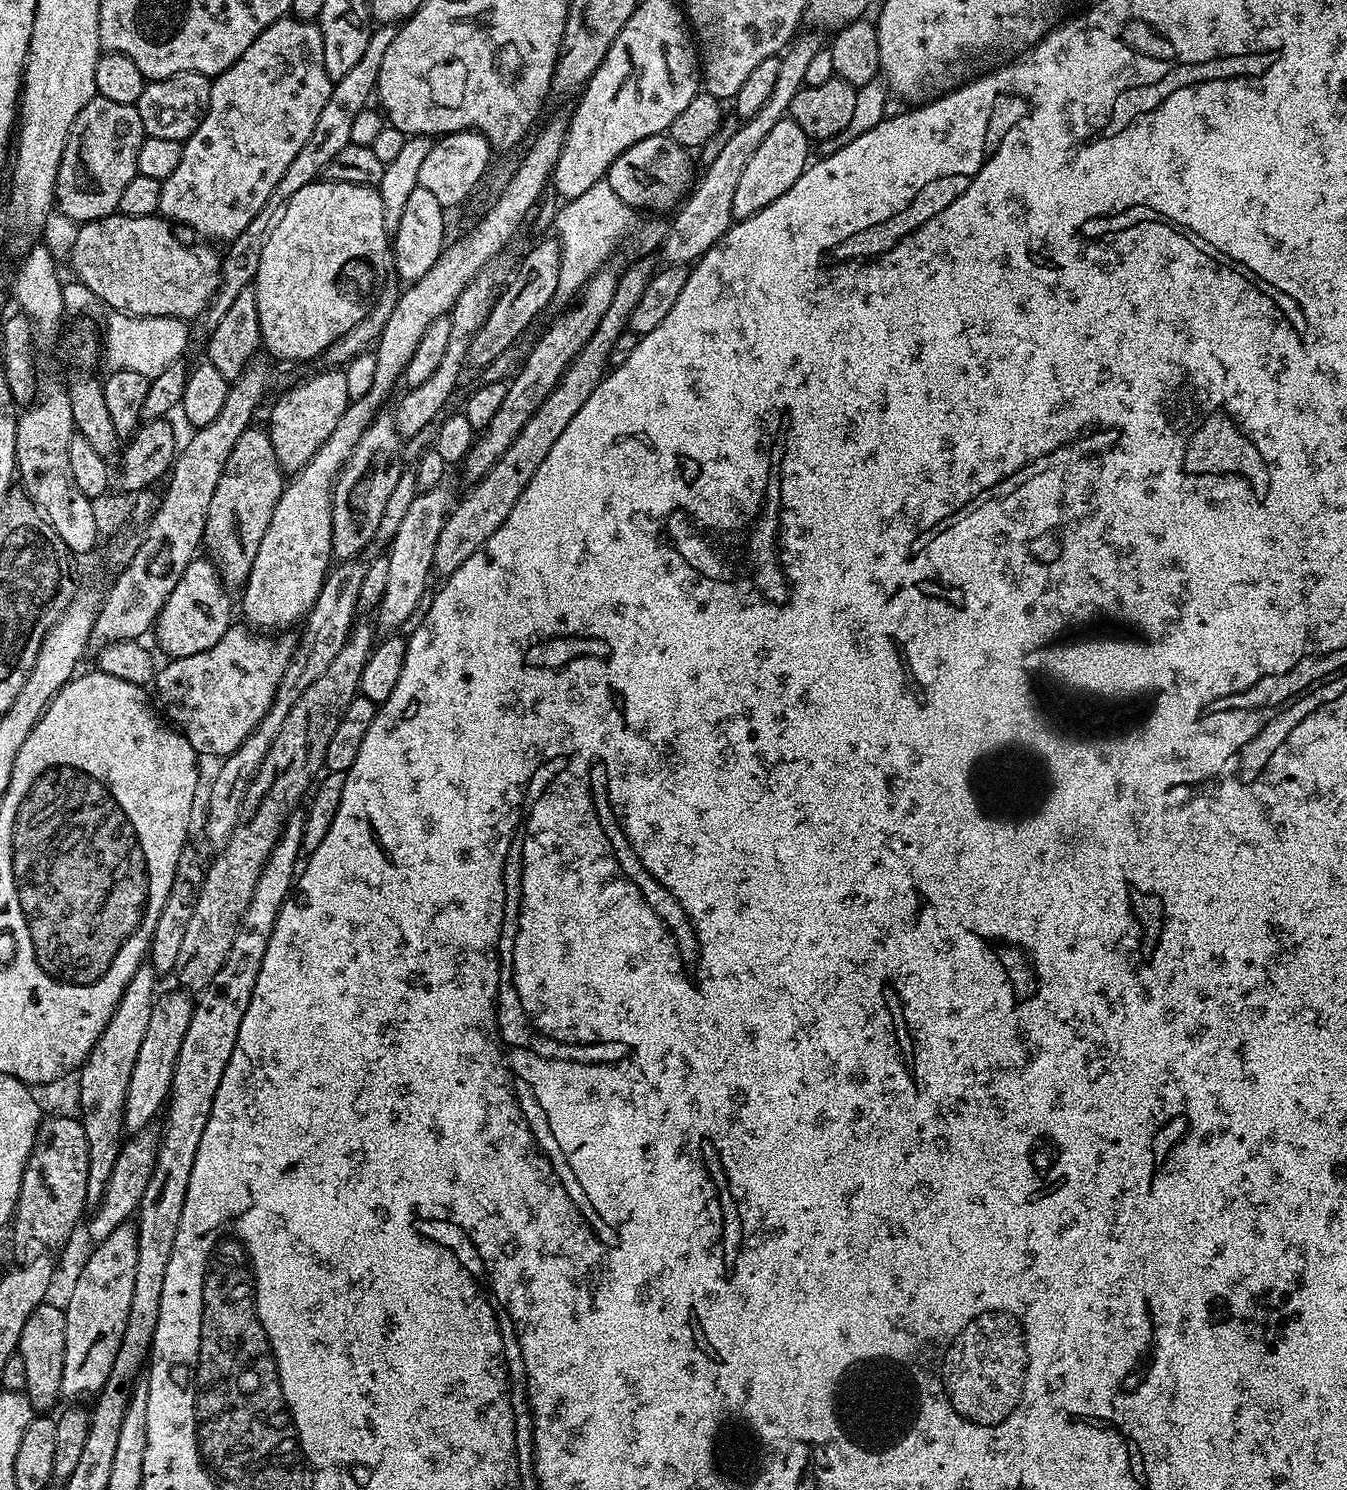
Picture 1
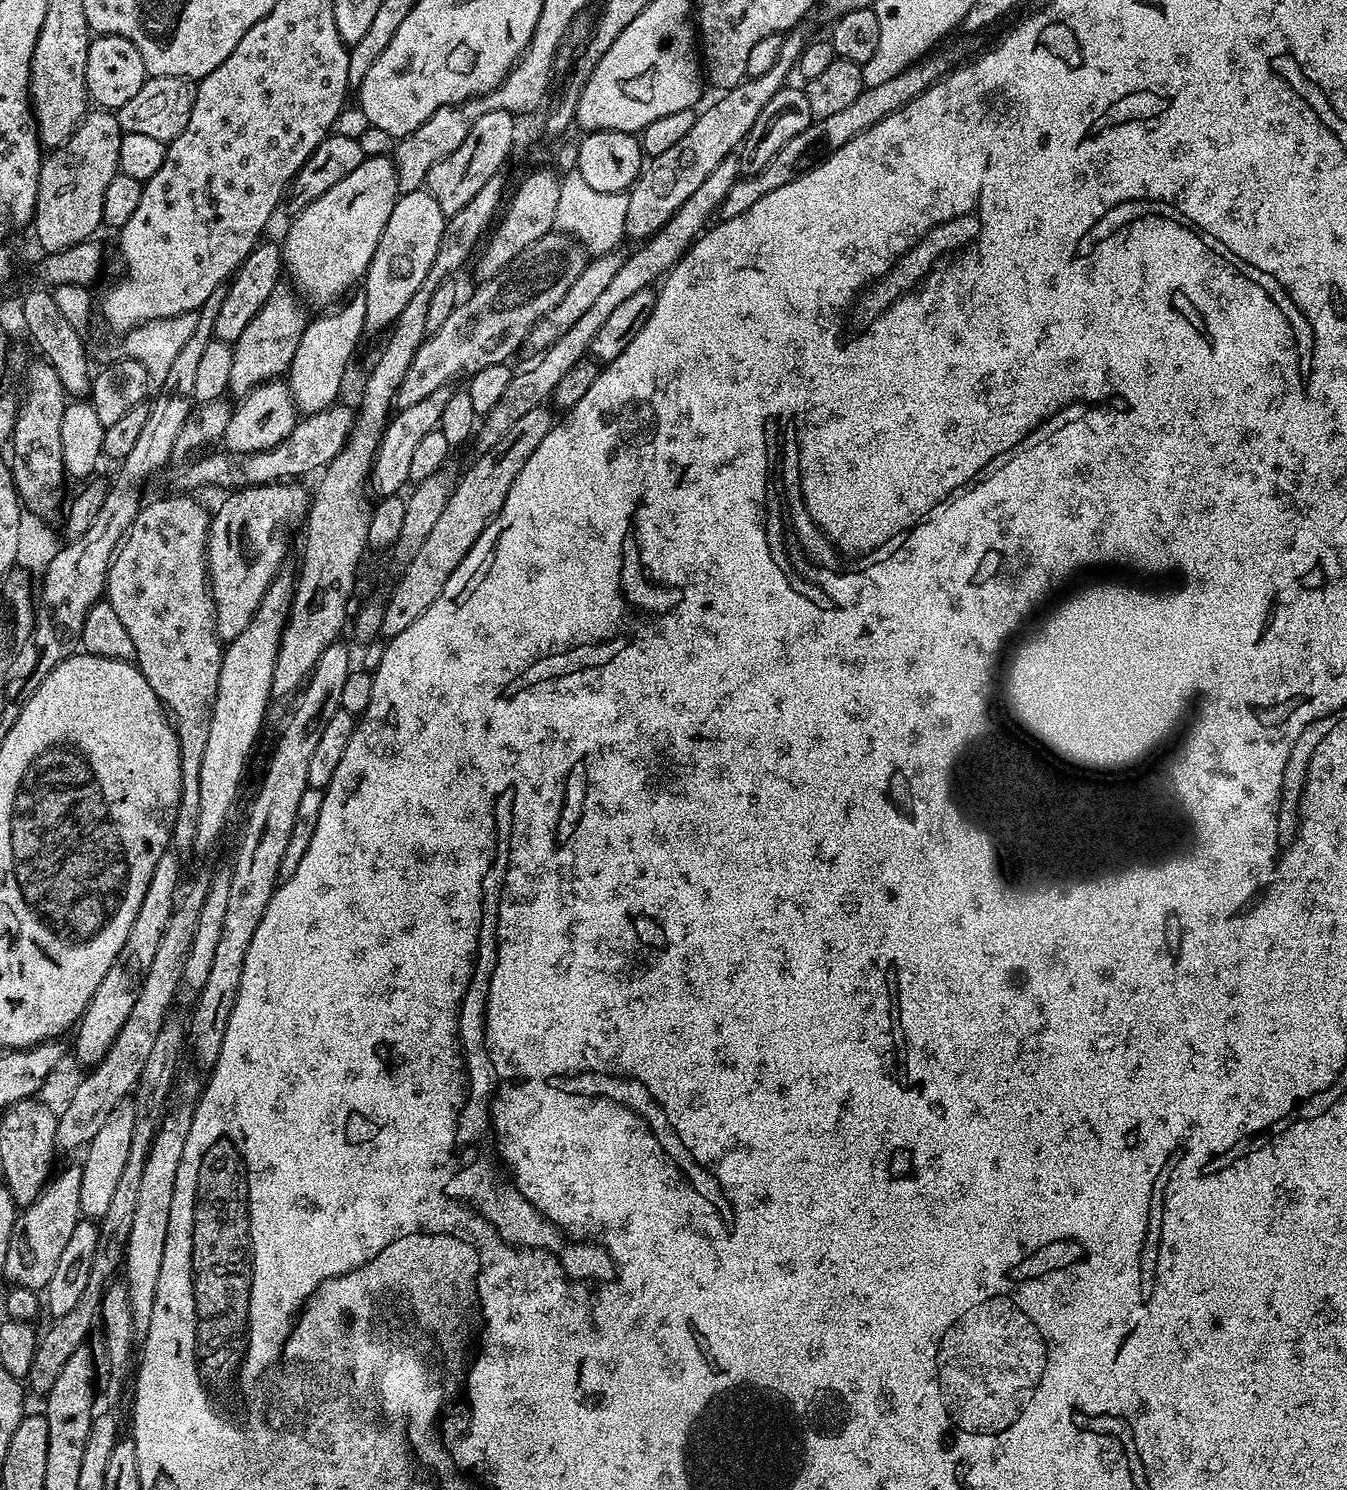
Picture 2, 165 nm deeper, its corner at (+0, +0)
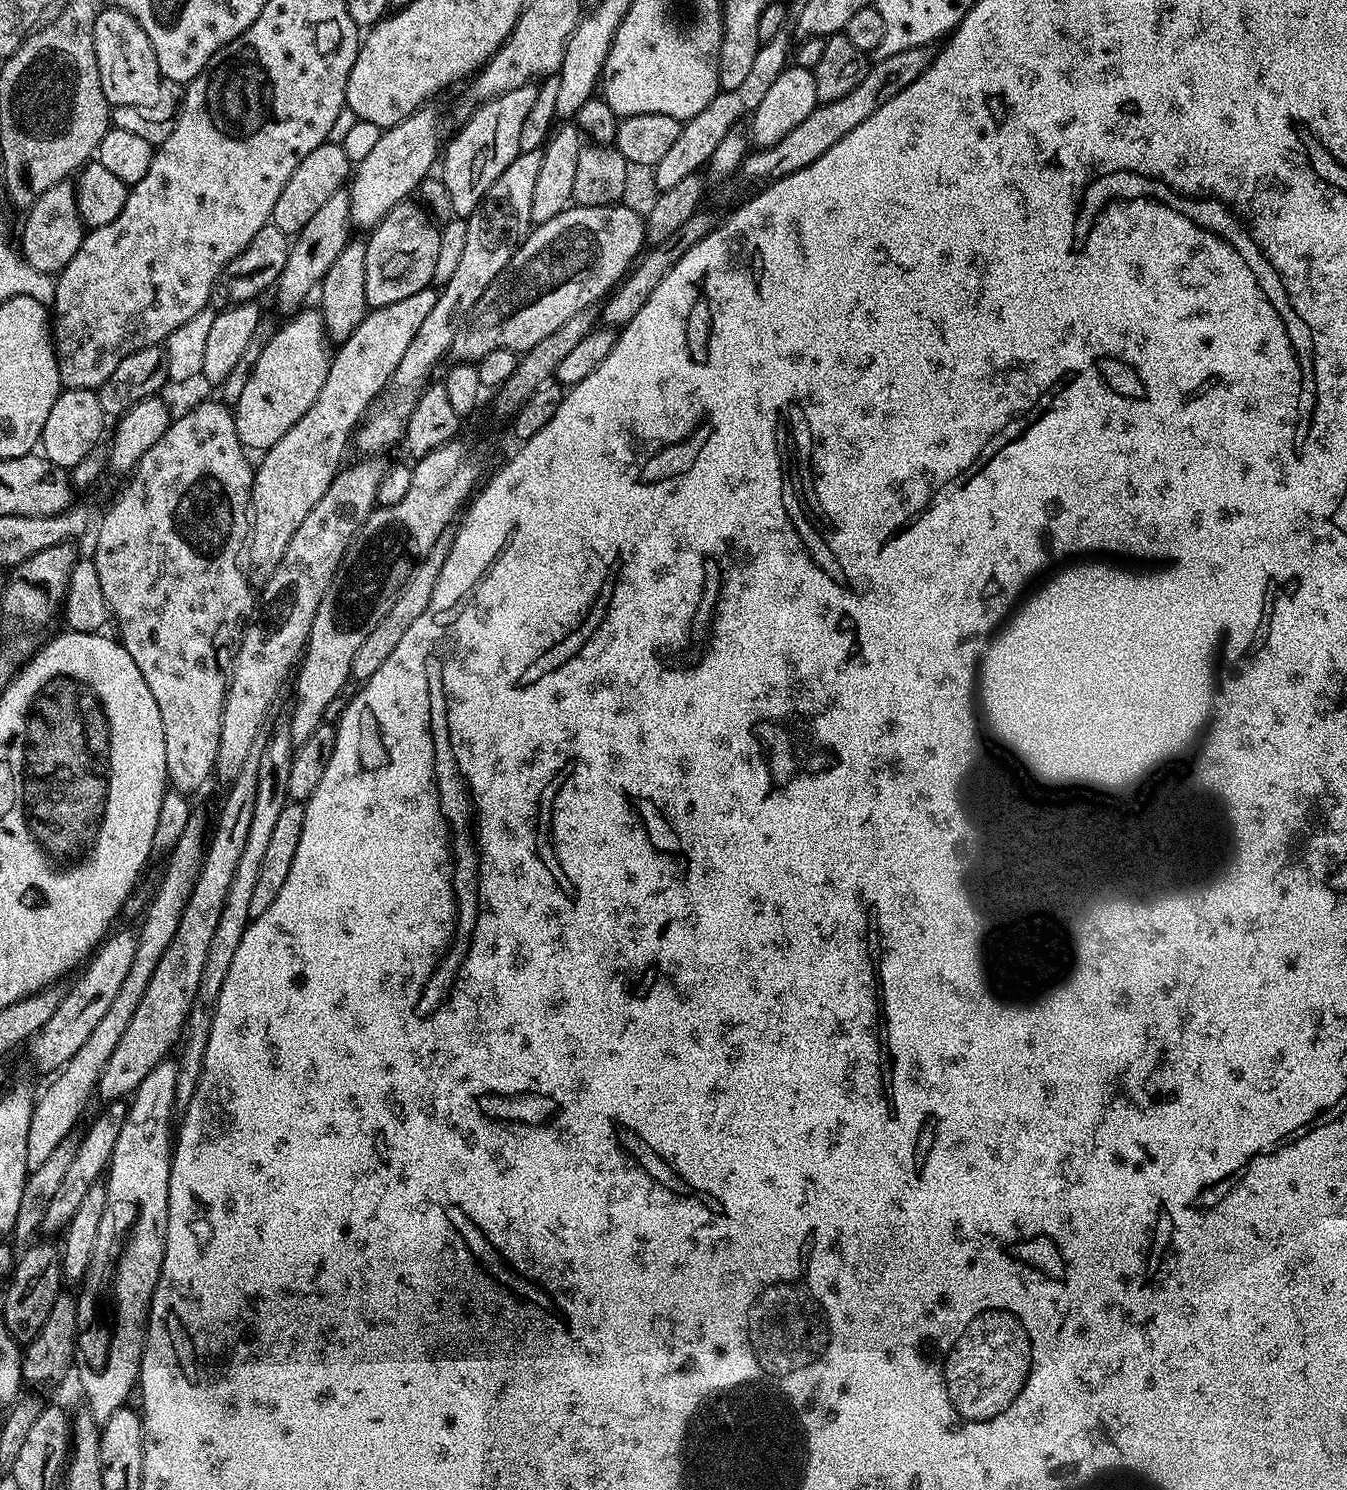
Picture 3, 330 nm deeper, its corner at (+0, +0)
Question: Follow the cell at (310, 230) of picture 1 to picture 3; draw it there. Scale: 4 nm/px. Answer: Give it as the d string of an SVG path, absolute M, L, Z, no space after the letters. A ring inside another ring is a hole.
M432 106L417 108L414 114L410 114L402 122L398 122L392 128L385 128L381 131L378 142L374 146L374 151L362 158L355 165L354 175L350 180L350 214L352 215L351 223L365 230L371 230L380 223L380 219L386 214L390 214L390 210L394 210L394 206L405 203L409 199L408 196L417 191L421 182L433 171L434 165L438 160L438 149L440 144L440 120L436 117L436 112Z

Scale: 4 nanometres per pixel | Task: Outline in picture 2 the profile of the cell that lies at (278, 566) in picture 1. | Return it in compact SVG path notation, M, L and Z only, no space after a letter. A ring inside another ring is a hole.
M277 575L266 590L250 626L246 626L238 638L227 641L224 648L218 690L212 703L212 716L208 720L206 751L202 754L202 770L198 774L200 813L195 847L197 853L210 851L212 843L223 830L224 822L236 802L236 795L240 792L240 783L244 780L252 747L264 728L268 704L273 703L274 664L278 658L282 630L288 622L288 612L292 609L294 591L293 577L284 575Z

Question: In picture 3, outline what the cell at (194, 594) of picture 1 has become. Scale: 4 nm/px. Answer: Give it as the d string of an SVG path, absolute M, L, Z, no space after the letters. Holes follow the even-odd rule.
M433 287L423 288L410 298L369 309L362 322L335 349L328 365L326 382L318 390L318 398L274 442L272 448L263 453L264 461L257 463L252 477L252 503L250 505L250 539L246 544L246 568L253 585L263 586L278 570L294 530L302 526L306 514L318 506L318 498L330 490L330 482L342 468L340 459L350 448L350 437L363 421L388 379L398 370L414 334L433 310L439 293Z

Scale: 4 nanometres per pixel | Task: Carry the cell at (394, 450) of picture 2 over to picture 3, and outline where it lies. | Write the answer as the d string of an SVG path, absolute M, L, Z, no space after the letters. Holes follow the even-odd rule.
M376 454L360 459L358 464L352 464L337 472L330 482L330 490L318 498L318 506L306 514L302 526L294 530L294 538L290 538L290 546L286 546L286 554L282 554L282 562L278 562L278 570L263 585L258 600L264 605L259 605L258 615L243 629L240 646L236 649L235 656L230 660L230 679L228 681L228 693L224 695L224 713L222 714L222 734L218 746L218 758L216 759L215 779L223 782L231 782L238 778L242 766L246 766L246 758L254 754L252 748L256 739L260 736L260 730L268 720L268 711L280 692L280 687L293 675L294 669L299 665L305 648L308 647L310 638L310 626L314 626L314 614L318 614L318 606L322 602L322 594L330 586L338 566L342 562L344 552L350 546L350 542L358 534L358 530L366 522L366 518L377 507L378 486L382 483L385 461Z

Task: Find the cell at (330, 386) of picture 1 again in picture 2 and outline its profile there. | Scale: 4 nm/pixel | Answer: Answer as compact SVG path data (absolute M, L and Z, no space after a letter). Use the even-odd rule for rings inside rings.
M349 295L344 303L325 311L328 312L325 316L320 316L317 320L315 317L304 327L302 342L298 342L294 362L286 373L286 383L292 401L296 404L297 413L321 412L337 403L339 396L336 395L344 384L344 371L356 352L356 343L360 336L365 335L366 302L363 295Z

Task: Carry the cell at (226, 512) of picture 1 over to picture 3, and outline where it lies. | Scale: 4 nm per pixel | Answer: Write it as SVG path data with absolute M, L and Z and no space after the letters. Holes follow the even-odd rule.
M301 310L277 327L276 332L266 342L254 370L242 389L242 398L234 406L236 433L245 449L267 450L310 410L322 382L326 382L330 363L329 341L326 339L324 318L319 311Z

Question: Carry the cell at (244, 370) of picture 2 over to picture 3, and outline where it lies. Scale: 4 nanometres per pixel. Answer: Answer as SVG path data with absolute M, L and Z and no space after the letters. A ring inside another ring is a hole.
M342 187L334 194L330 194L330 199L314 213L314 218L310 218L310 222L306 222L306 226L302 226L302 230L295 233L288 250L286 266L274 288L277 306L288 312L284 314L295 314L307 305L304 303L307 302L308 295L314 292L324 279L326 270L330 270L334 258L342 254L344 245L348 243L348 228L350 229L351 221L350 191L347 187Z

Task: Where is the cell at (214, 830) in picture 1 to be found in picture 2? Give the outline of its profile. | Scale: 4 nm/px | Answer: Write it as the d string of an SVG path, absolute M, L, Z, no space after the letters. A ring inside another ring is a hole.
M200 876L192 885L183 889L175 910L170 914L170 922L166 922L166 934L158 941L158 950L154 954L154 962L150 962L150 970L146 970L146 978L138 990L138 998L130 1015L126 1018L122 1030L114 1038L110 1050L91 1069L92 1072L72 1092L64 1113L59 1113L56 1122L56 1147L83 1149L98 1134L98 1129L106 1122L110 1110L123 1100L129 1099L130 1093L138 1082L138 1074L142 1074L142 1065L150 1050L154 1050L154 1038L158 1038L158 1030L162 1030L162 1022L170 1015L168 1007L181 987L184 977L186 954L190 954L190 946L194 942L194 933L198 930L198 914L202 914L202 902L206 902L206 890L209 877Z

